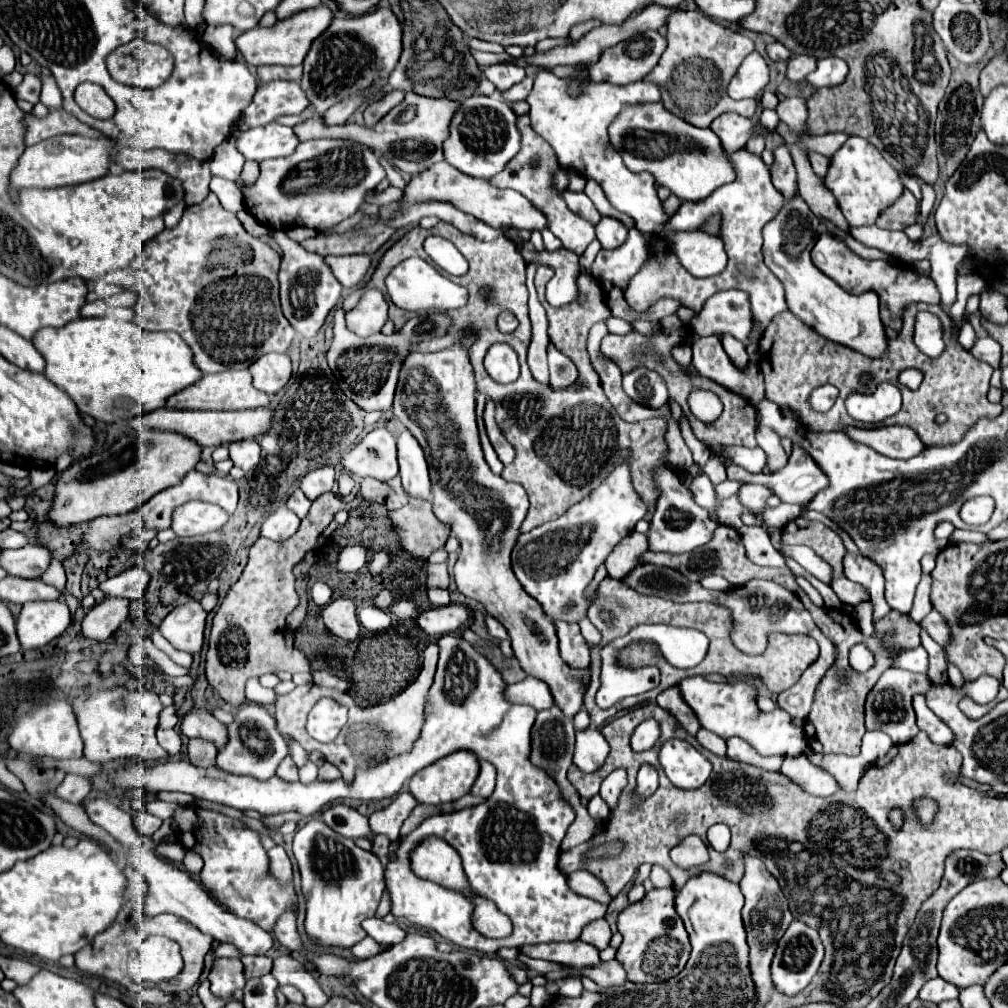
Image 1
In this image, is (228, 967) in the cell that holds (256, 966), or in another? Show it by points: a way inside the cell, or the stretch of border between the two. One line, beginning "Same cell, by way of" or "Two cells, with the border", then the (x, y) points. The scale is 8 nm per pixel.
Two cells, with the border (241, 959), (241, 962), (244, 966), (244, 975), (246, 980)

